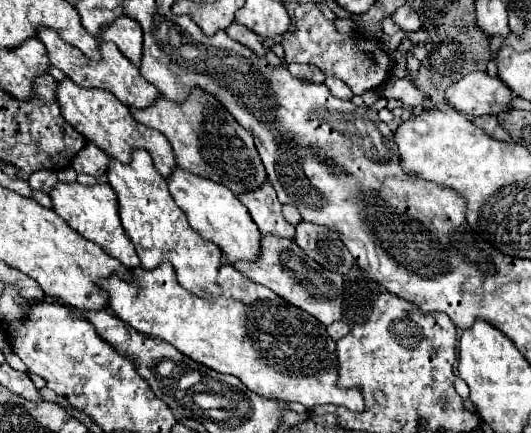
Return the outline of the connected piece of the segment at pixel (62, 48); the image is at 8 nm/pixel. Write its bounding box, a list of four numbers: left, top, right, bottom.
[37,28,161,108]

